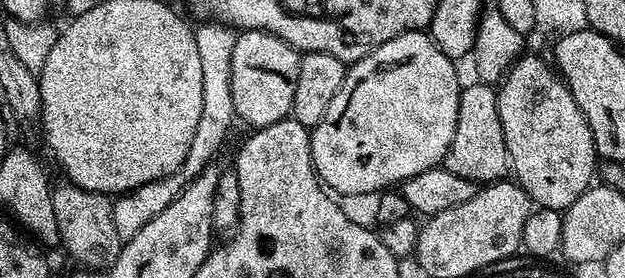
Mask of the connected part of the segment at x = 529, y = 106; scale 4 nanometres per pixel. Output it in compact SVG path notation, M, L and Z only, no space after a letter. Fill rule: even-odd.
M533 52L519 57L496 87L499 120L503 124L503 140L509 153L511 174L517 185L523 188L523 192L527 192L534 207L564 212L594 185L593 173L597 170L599 155L591 128L575 96L571 96L569 85L550 63L549 67L543 59L537 57L541 56Z

